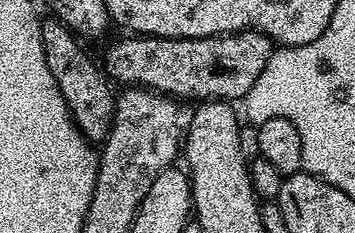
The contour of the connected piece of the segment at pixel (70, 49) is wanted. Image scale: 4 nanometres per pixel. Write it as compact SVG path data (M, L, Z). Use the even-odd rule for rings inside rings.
M56 19L42 20L41 38L43 51L47 55L47 67L59 87L63 99L67 103L73 122L79 127L83 136L90 142L101 143L109 136L109 128L113 126L113 106L115 104L115 89L104 68L89 58L89 53L81 49L82 42L78 40L72 29Z

